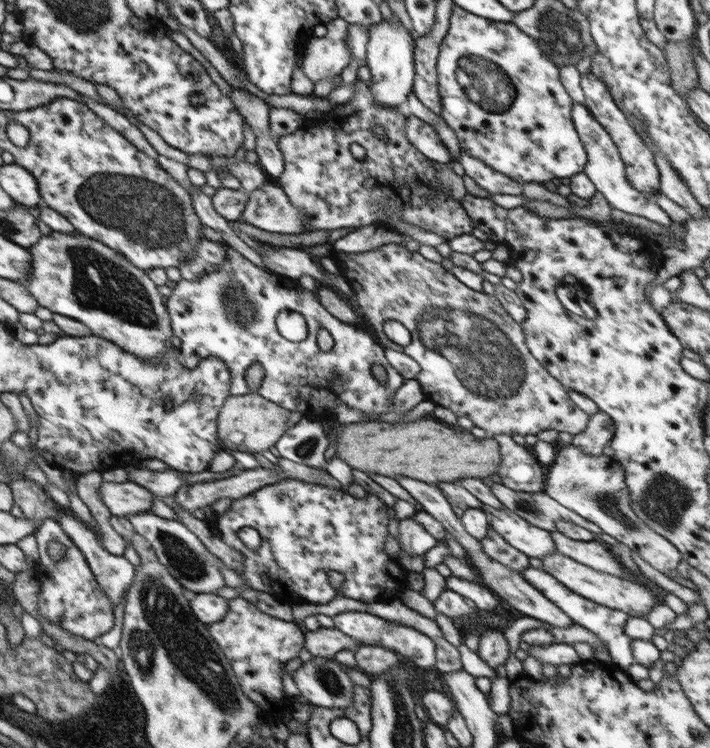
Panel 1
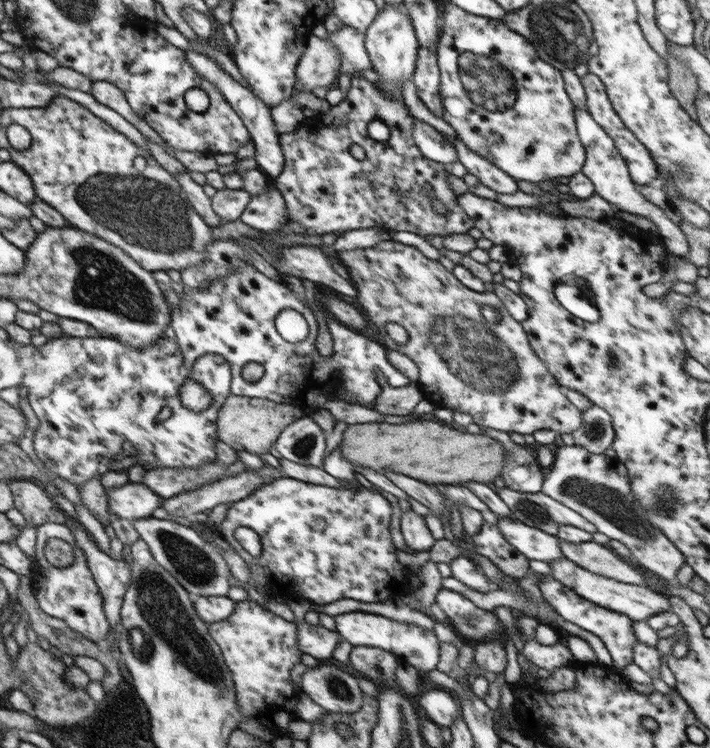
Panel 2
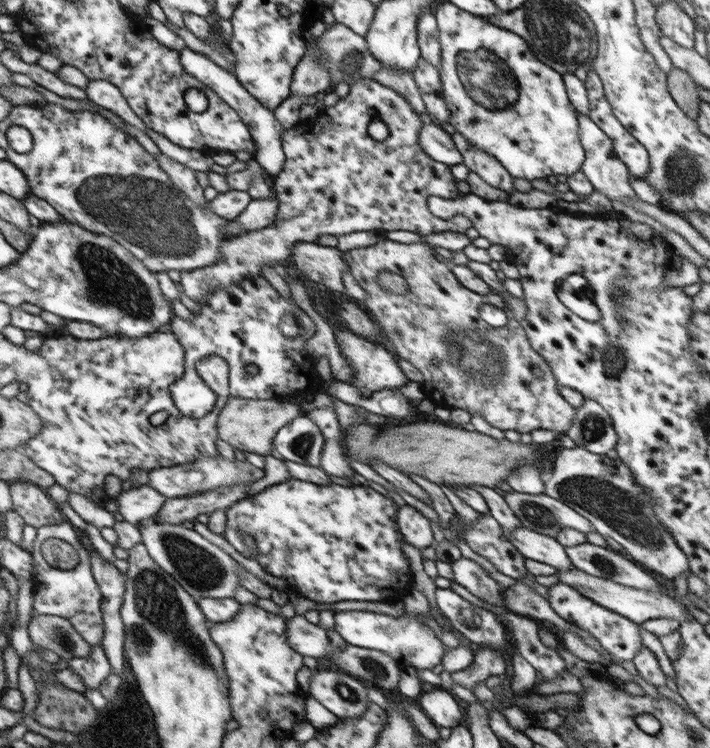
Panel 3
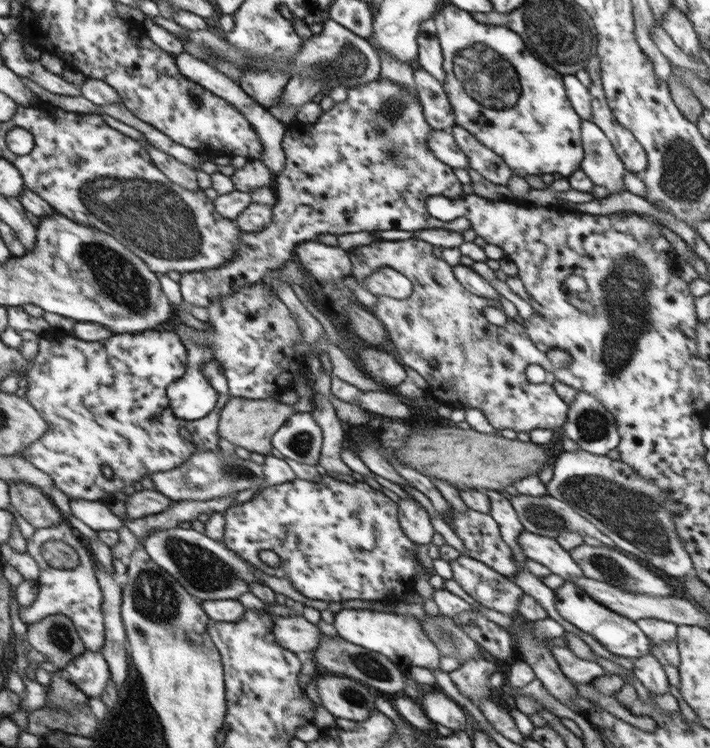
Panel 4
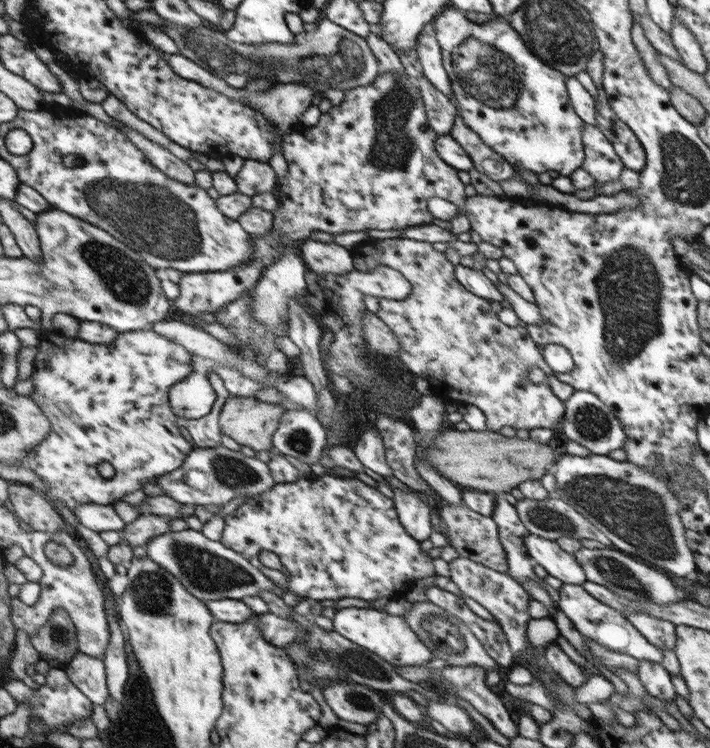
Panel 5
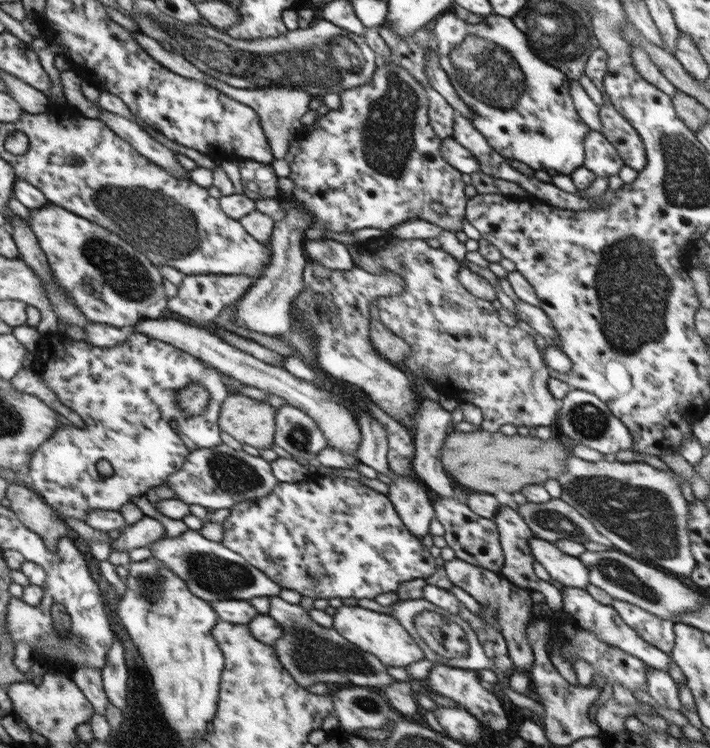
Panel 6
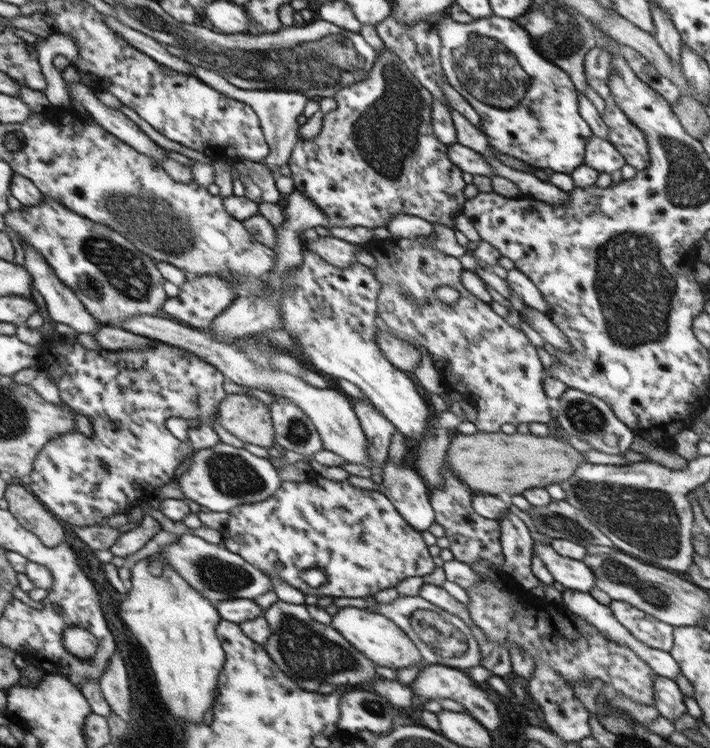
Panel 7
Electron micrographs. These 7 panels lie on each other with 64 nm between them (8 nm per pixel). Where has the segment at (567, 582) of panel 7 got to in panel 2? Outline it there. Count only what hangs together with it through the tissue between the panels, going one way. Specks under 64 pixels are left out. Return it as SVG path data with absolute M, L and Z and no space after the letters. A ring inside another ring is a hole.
M498 516L495 521L506 541L510 542L520 554L524 554L528 560L550 563L565 558L557 536L528 527L514 518L500 519Z

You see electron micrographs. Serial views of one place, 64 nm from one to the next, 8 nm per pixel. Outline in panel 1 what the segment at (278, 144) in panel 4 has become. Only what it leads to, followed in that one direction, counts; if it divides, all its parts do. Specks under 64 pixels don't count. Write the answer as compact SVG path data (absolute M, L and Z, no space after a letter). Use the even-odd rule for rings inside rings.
M232 87L230 99L256 136L255 151L263 172L279 177L284 170L284 161L277 140L270 135L270 105L250 91L238 87Z

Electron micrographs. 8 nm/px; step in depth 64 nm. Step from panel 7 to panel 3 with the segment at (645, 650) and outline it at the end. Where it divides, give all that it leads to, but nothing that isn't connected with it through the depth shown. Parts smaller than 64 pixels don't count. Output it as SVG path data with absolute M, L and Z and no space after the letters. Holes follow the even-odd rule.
M558 582L555 585L547 587L547 590L550 606L558 616L578 626L578 628L582 628L582 630L588 630L616 658L620 660L632 660L636 656L636 652L644 646L641 639L642 635L640 635L640 627L638 627L639 624L628 620L628 617L596 604L596 602L586 598L586 596L580 594L574 587L566 583Z

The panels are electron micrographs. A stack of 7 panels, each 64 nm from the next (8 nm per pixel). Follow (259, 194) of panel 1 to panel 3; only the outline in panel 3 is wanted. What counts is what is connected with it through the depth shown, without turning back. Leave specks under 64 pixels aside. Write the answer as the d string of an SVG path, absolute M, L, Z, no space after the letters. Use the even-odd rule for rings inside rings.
M266 198L266 200L254 200L248 203L248 206L235 218L238 224L244 226L246 230L255 231L270 227L276 219L278 211L278 198Z

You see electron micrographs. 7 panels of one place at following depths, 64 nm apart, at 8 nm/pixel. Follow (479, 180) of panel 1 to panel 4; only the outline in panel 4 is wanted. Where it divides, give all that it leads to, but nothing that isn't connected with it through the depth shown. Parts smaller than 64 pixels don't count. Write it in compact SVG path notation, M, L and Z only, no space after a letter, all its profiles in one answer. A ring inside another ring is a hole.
M455 124L452 130L449 131L453 134L460 150L464 151L464 154L468 157L469 168L482 174L493 184L505 186L509 182L512 175L514 175L514 171L506 165L502 157L480 143L474 135L471 135L460 125Z

